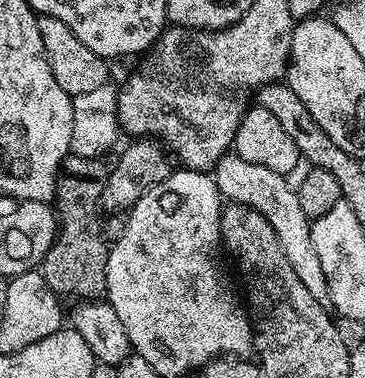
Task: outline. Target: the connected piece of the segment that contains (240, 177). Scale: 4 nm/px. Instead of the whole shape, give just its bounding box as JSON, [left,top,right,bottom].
[212,151,330,302]

